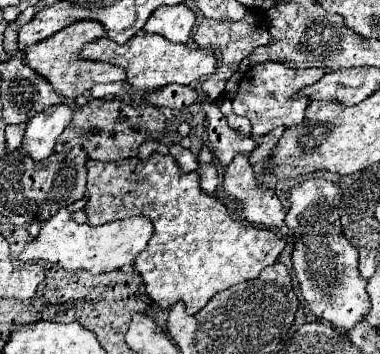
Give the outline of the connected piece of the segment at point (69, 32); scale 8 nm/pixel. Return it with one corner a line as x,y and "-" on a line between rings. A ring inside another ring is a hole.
74,21
68,27
64,27
62,31
54,33
54,37
26,47
24,49
24,53
26,53
24,61
36,73
44,75
62,97
76,99
78,95
84,95
94,83
112,83
112,81
124,79
122,67
114,67
110,63
98,63
98,61
84,61
84,59
80,59
82,45
86,41
98,39
102,35
106,35
106,29
102,27
102,23
98,23
98,21

